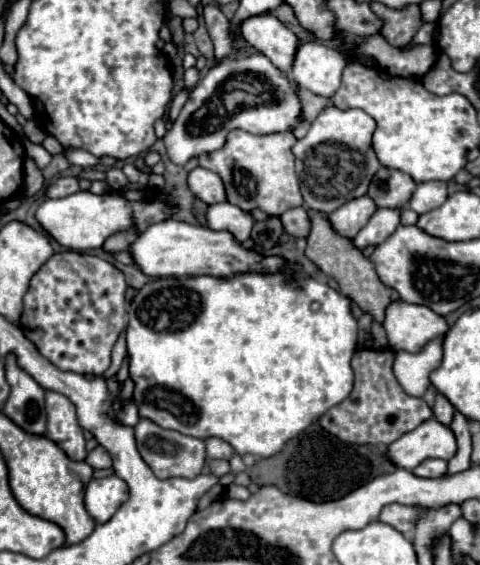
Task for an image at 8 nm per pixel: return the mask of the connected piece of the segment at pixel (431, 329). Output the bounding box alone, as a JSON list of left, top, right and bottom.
[383,300,449,352]

